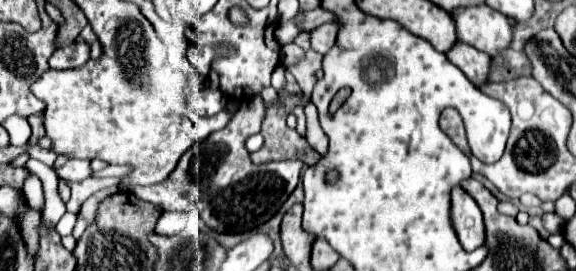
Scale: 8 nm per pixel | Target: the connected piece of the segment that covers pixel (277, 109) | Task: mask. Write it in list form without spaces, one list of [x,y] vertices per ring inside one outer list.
[[[281,94],[275,104],[267,106],[267,116],[261,128],[265,144],[261,150],[251,154],[251,160],[255,164],[273,160],[301,160],[305,164],[315,164],[319,160],[319,154],[307,144],[307,140],[297,130],[285,124],[291,104],[305,104],[305,102],[307,98],[297,102],[297,98]]]

